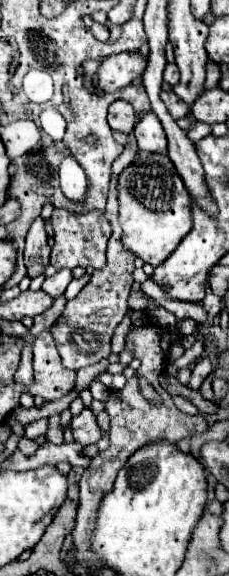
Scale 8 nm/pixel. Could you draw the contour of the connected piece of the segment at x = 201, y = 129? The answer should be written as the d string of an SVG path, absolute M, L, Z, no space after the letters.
M199 121L187 131L187 135L189 135L189 139L191 139L193 143L197 143L197 141L203 139L203 137L207 137L209 133L211 133L211 127L205 125L205 123L199 123Z

